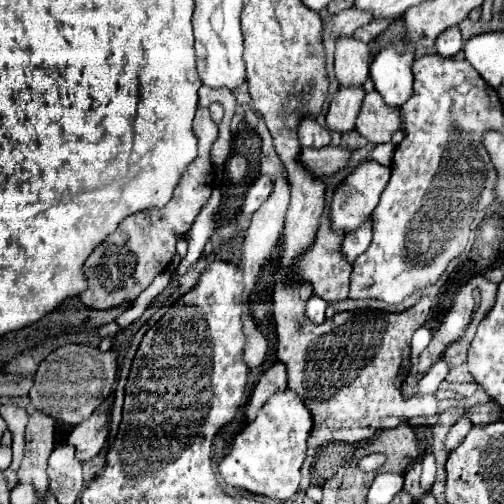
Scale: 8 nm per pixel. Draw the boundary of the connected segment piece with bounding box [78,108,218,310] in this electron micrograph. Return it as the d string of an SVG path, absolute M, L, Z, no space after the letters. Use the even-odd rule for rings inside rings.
M198 108L194 116L194 134L198 138L198 154L188 164L180 178L180 186L176 186L176 192L172 200L164 208L150 208L136 212L122 220L122 224L116 228L114 234L108 236L102 244L94 248L94 252L86 258L84 274L86 274L86 290L78 298L88 308L114 308L122 302L134 302L138 294L148 288L148 284L154 280L156 274L160 274L168 262L172 260L176 252L176 242L182 238L190 228L200 212L200 208L206 204L212 192L214 184L214 168L210 162L210 148L212 142L218 136L218 128L212 124L208 110Z

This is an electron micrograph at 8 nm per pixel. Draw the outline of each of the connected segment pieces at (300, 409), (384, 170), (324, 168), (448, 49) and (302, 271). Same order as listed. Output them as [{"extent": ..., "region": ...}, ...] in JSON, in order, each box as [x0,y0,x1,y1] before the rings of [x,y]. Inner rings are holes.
[{"extent":[220,392,312,500],"region":[[[278,392],[268,400],[254,422],[234,438],[232,452],[220,462],[226,484],[274,500],[288,500],[298,492],[300,466],[306,456],[306,438],[312,430],[312,416],[294,392]]]},{"extent":[328,160,390,232],"region":[[[362,160],[358,166],[350,168],[350,172],[342,178],[342,182],[338,182],[332,190],[332,200],[328,208],[332,230],[352,232],[360,228],[370,218],[372,210],[376,208],[380,192],[384,190],[384,184],[388,184],[388,176],[390,176],[390,168],[374,160]]]},{"extent":[298,146,352,176],"region":[[[326,146],[326,148],[302,148],[298,162],[312,172],[314,176],[324,174],[336,174],[338,170],[346,168],[348,158],[352,152],[340,148],[340,146]]]},{"extent":[436,26,464,58],"region":[[[452,26],[448,28],[446,32],[442,32],[436,40],[436,48],[438,48],[438,54],[444,56],[444,58],[452,58],[456,56],[464,46],[464,40],[462,40],[462,34],[460,34],[460,28],[458,26]]]},{"extent":[288,220,352,302],"region":[[[322,220],[320,228],[318,228],[318,234],[316,234],[314,248],[310,248],[304,256],[300,256],[292,264],[292,270],[290,270],[288,278],[304,278],[306,282],[312,284],[314,294],[320,296],[320,298],[324,298],[326,302],[348,298],[348,286],[350,286],[352,266],[340,254],[342,240],[344,240],[344,236],[336,236],[336,232],[328,232],[328,220]]]}]

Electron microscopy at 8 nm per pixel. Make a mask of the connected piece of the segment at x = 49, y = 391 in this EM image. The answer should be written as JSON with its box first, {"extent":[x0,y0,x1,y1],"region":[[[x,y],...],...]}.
{"extent":[28,344,114,426],"region":[[[66,344],[50,352],[48,358],[40,362],[38,372],[34,374],[34,386],[28,396],[32,406],[42,414],[74,426],[86,420],[102,404],[102,400],[114,388],[114,376],[114,352],[100,352],[98,348],[92,348],[88,344]]]}

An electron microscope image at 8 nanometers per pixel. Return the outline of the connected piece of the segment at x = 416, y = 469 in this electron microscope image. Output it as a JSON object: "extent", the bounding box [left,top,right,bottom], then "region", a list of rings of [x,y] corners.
{"extent":[404,458,424,500],"region":[[[416,458],[406,470],[404,490],[412,492],[414,500],[420,500],[420,496],[424,496],[424,490],[420,490],[420,468],[422,468],[422,458]]]}

